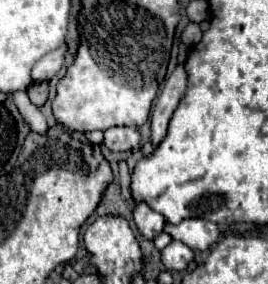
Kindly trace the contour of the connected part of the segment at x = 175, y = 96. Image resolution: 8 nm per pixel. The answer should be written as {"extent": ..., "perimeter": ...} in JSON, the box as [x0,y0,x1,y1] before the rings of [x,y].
{"extent":[149,65,187,147],"perimeter":[[[179,65],[165,81],[157,101],[155,101],[155,109],[151,113],[151,137],[149,141],[153,143],[153,147],[157,147],[169,129],[169,119],[173,115],[173,111],[177,109],[183,93],[187,87],[187,75],[185,69]]]}

